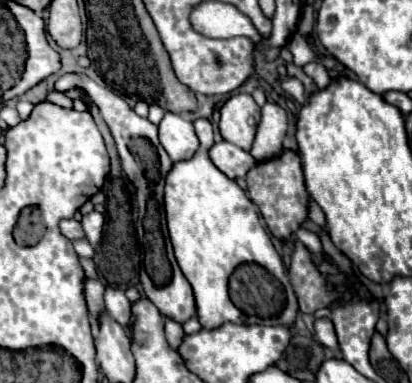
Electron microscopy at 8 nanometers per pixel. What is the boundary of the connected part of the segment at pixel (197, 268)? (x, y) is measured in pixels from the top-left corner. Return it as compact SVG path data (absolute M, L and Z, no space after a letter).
M198 119L193 124L201 147L191 159L175 163L169 171L165 179L165 213L177 263L193 287L197 319L203 329L217 329L227 321L245 321L243 313L229 299L229 277L237 265L263 265L277 281L281 281L285 289L289 289L289 293L291 283L269 233L259 221L253 201L233 179L225 177L211 163L207 155L209 147L213 145L213 129L209 119Z

